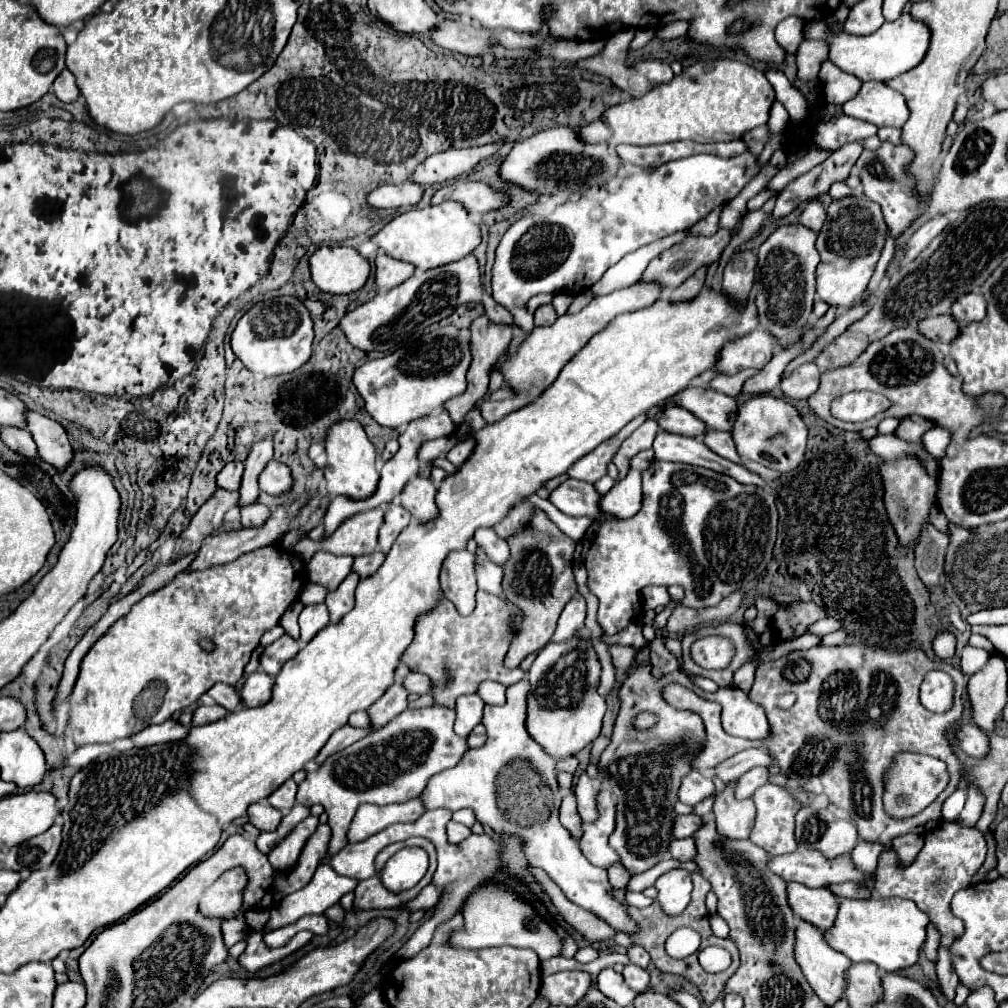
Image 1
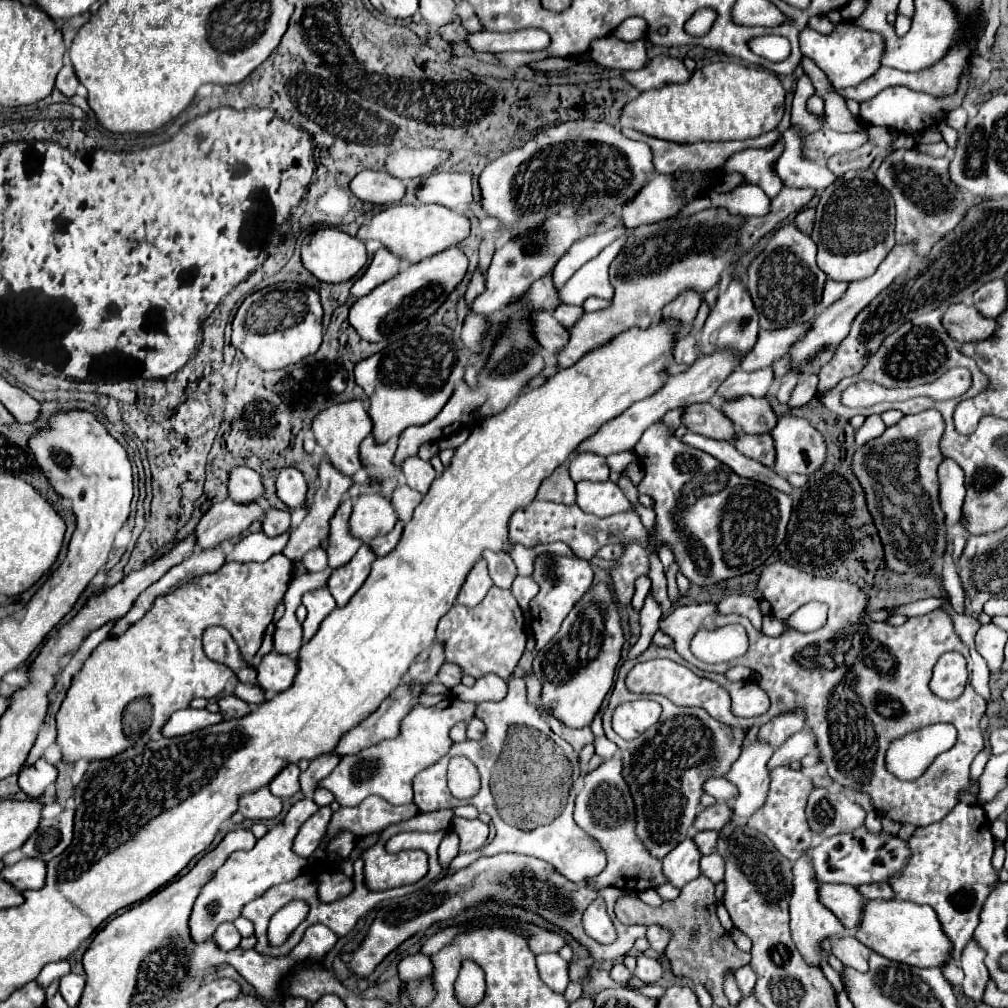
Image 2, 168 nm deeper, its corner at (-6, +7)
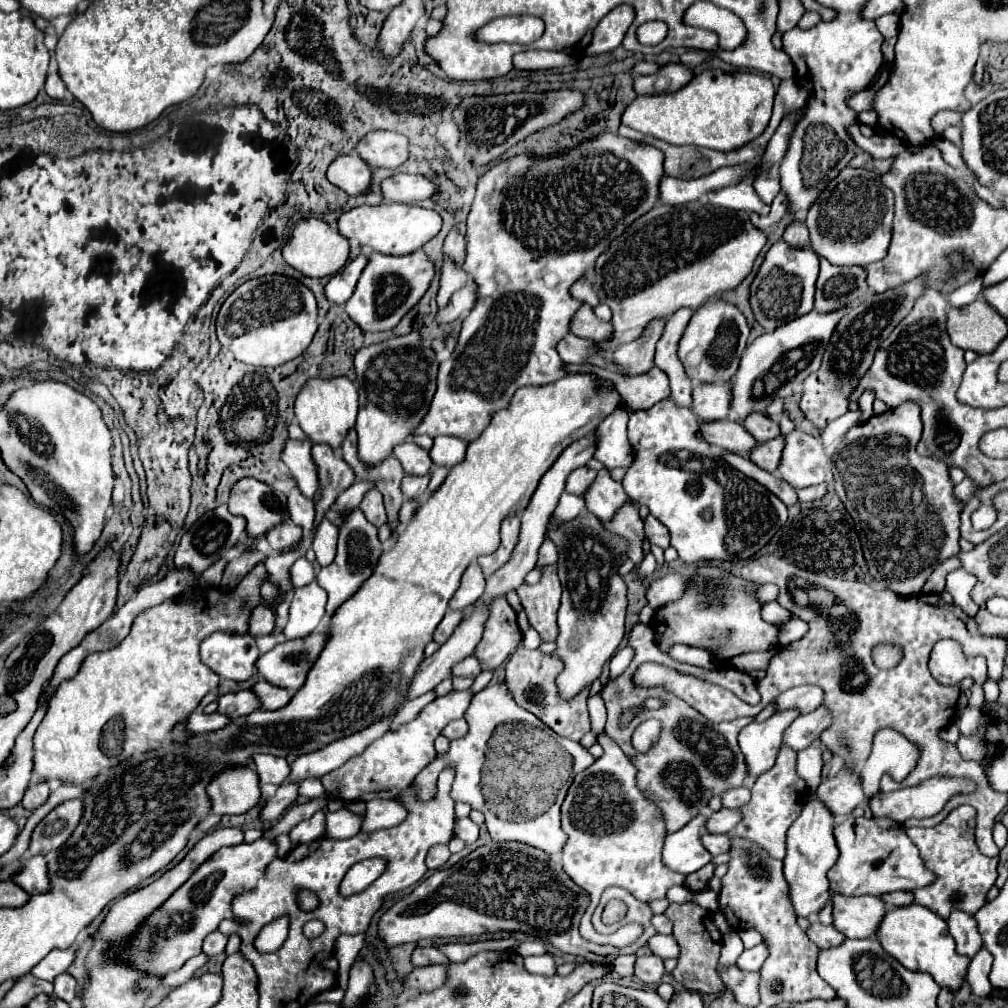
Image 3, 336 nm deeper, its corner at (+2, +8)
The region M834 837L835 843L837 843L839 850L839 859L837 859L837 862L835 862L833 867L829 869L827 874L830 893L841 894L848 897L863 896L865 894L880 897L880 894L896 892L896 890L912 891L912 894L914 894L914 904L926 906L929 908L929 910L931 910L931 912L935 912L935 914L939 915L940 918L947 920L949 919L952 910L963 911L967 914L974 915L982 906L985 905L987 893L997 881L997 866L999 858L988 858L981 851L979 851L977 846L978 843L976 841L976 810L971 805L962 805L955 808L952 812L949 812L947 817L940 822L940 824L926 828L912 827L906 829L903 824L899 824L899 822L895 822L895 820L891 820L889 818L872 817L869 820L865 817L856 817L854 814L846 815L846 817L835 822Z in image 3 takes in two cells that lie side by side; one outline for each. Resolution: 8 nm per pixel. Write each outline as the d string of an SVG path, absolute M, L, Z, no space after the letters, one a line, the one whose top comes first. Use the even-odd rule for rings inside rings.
M962 805L949 812L947 817L933 827L912 827L906 834L917 846L923 865L935 876L924 888L916 888L914 904L926 906L943 920L954 911L974 915L985 905L987 893L997 881L998 857L988 858L977 846L976 810L971 805Z
M854 814L846 815L835 822L834 837L839 850L839 859L827 874L830 893L848 897L865 894L880 897L880 894L896 890L913 891L916 888L924 888L930 882L934 882L935 876L923 865L919 850L907 836L905 826L895 820L877 817L869 820L865 817L856 817Z

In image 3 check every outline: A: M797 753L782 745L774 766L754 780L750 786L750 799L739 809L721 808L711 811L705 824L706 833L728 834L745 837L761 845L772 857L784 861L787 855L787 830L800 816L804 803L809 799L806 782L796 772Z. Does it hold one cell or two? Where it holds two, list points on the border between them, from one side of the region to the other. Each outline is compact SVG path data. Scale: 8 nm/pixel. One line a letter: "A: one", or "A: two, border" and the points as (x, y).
A: two, border (738, 809), (741, 819), (734, 826), (732, 832)

